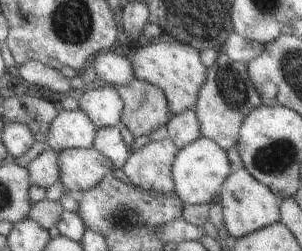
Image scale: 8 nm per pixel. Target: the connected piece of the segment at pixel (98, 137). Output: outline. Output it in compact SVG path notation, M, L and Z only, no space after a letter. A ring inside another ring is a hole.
M119 124L97 129L91 147L106 157L117 173L130 153L120 136Z

